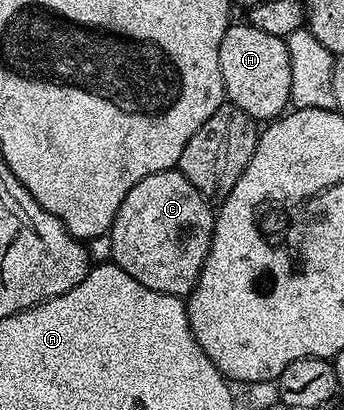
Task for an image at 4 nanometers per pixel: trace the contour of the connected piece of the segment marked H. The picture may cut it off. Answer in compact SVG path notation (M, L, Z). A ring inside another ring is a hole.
M246 21L233 22L222 37L218 61L227 102L257 121L271 121L285 114L290 103L290 53L285 40L262 33Z

